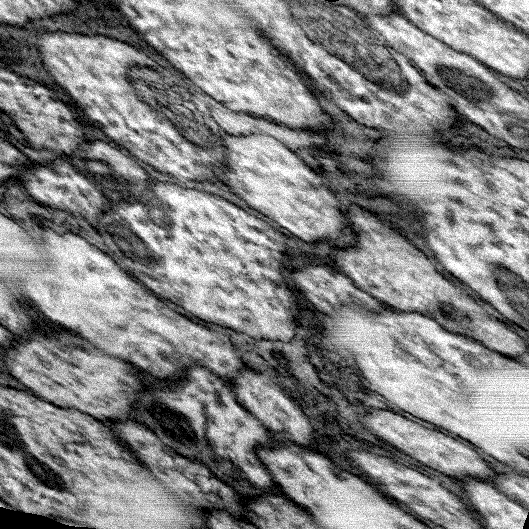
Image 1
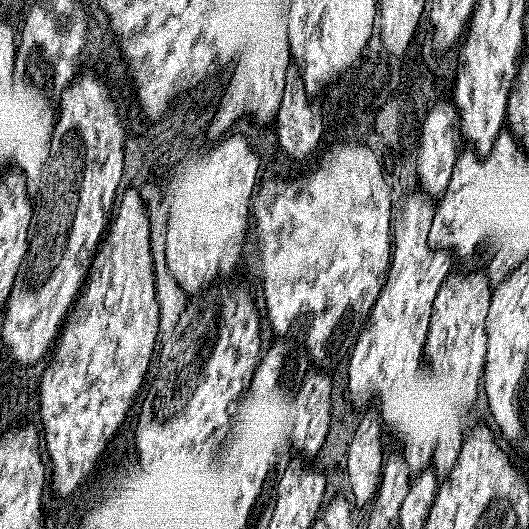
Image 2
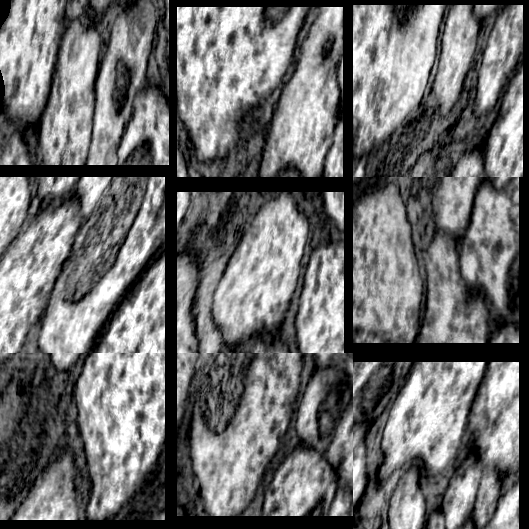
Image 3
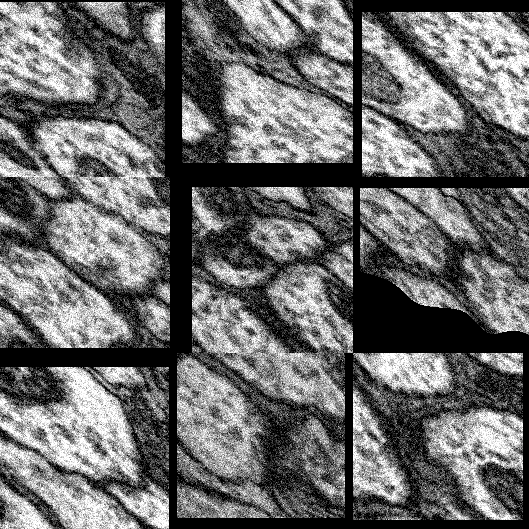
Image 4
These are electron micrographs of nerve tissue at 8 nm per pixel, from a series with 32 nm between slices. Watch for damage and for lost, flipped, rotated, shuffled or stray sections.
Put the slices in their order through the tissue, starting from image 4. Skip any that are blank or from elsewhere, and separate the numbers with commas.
4, 3, 1, 2

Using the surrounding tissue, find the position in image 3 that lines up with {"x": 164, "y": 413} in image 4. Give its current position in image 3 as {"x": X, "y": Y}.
{"x": 423, "y": 153}

